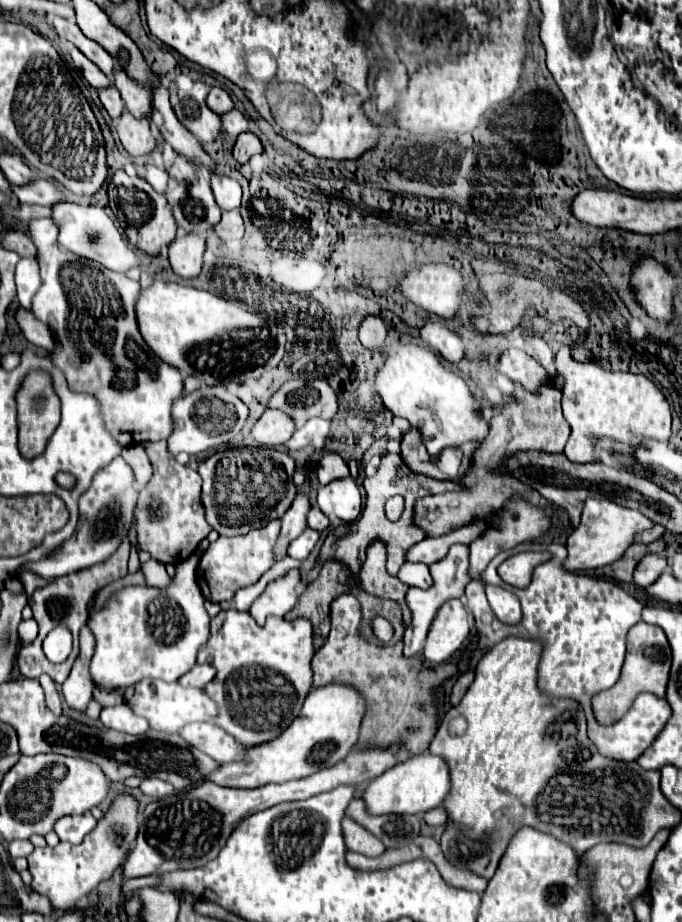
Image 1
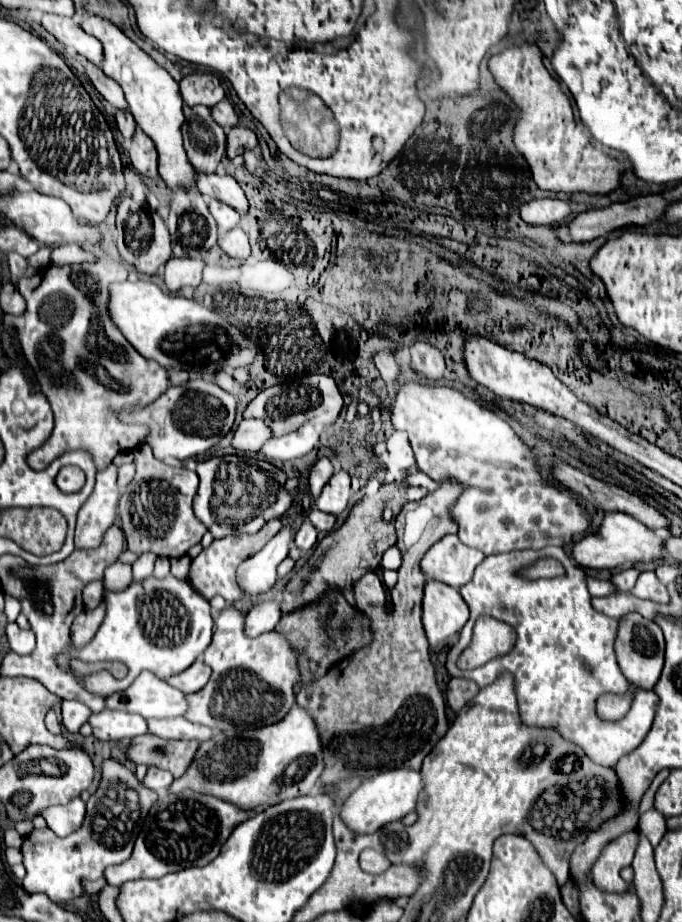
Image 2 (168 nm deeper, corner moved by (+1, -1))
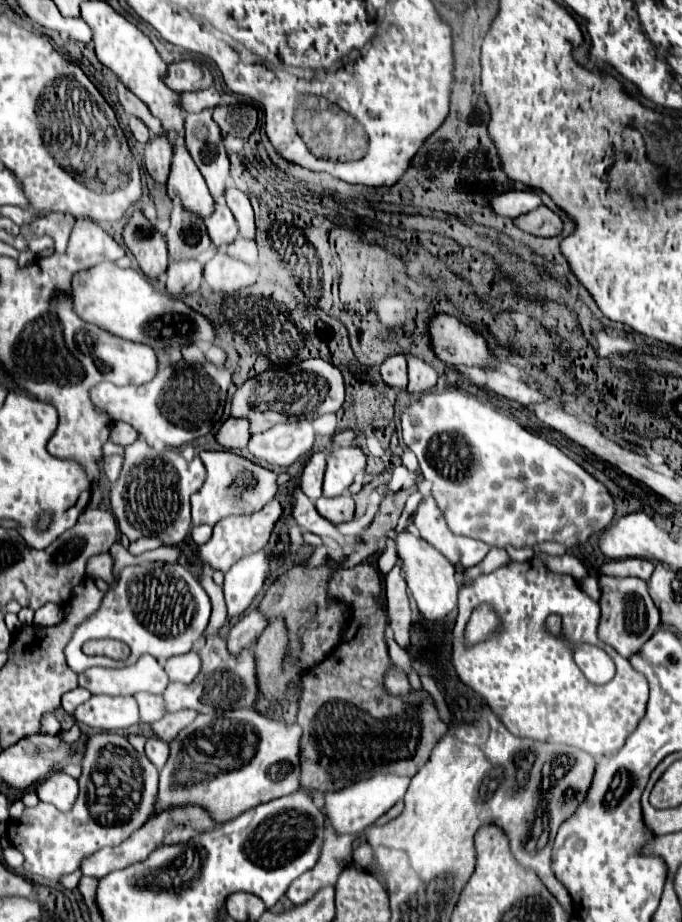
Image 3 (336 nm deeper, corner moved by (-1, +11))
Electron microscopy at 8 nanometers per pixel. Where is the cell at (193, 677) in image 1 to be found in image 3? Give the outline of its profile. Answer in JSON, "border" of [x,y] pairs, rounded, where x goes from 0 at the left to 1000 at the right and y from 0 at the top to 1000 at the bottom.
{"border":[[[286,705],[265,711],[254,711],[242,718],[242,729],[251,740],[277,742],[280,738],[286,738],[292,727],[295,727],[295,714]]]}

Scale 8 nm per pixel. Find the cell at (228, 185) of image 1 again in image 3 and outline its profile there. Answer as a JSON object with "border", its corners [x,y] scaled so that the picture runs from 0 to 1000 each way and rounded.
{"border":[[[327,221],[315,226],[315,232],[306,239],[301,239],[301,247],[304,247],[306,258],[315,269],[327,269],[327,267],[339,265],[350,254],[348,241],[345,241],[339,228]]]}

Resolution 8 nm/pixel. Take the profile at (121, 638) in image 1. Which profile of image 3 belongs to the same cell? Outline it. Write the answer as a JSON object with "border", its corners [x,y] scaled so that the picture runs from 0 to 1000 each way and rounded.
{"border":[[[213,610],[213,612],[198,612],[198,614],[183,614],[174,623],[172,633],[154,644],[148,659],[130,670],[125,672],[107,688],[107,707],[101,707],[101,701],[95,703],[95,711],[98,711],[98,720],[116,731],[133,722],[139,722],[139,714],[130,714],[122,709],[116,694],[130,694],[130,692],[172,692],[180,694],[189,703],[192,709],[186,716],[163,716],[163,714],[145,714],[142,711],[142,722],[163,722],[163,725],[177,725],[177,722],[189,722],[195,718],[201,718],[201,714],[207,709],[221,709],[227,711],[233,718],[242,718],[251,711],[260,709],[274,709],[283,698],[298,690],[304,675],[306,675],[306,666],[309,666],[309,653],[304,642],[298,640],[298,636],[292,633],[292,629],[265,612],[248,612],[248,610]]]}

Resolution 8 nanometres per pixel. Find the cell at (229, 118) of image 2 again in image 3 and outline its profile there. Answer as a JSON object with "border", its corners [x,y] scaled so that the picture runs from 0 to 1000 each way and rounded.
{"border":[[[309,93],[304,98],[289,98],[289,100],[265,100],[262,102],[262,117],[274,121],[295,121],[298,117],[315,117],[324,113],[321,100]]]}

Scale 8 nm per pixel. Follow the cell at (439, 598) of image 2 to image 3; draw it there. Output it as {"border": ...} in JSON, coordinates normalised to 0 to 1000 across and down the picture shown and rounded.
{"border":[[[588,575],[579,579],[579,592],[582,592],[582,603],[588,607],[591,625],[597,629],[603,646],[611,653],[611,659],[620,666],[620,670],[647,672],[658,664],[664,664],[670,659],[670,642],[673,642],[667,614],[647,599],[641,599],[629,588],[623,588],[617,581],[600,575]]]}

